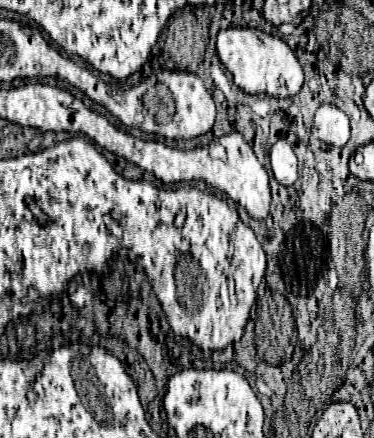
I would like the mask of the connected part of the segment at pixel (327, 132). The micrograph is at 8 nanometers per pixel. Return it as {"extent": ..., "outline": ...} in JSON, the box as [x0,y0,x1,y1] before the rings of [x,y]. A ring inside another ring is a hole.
{"extent":[312,104,350,146],"outline":[[[320,104],[314,114],[312,136],[334,146],[344,146],[350,138],[348,116],[334,104]]]}

